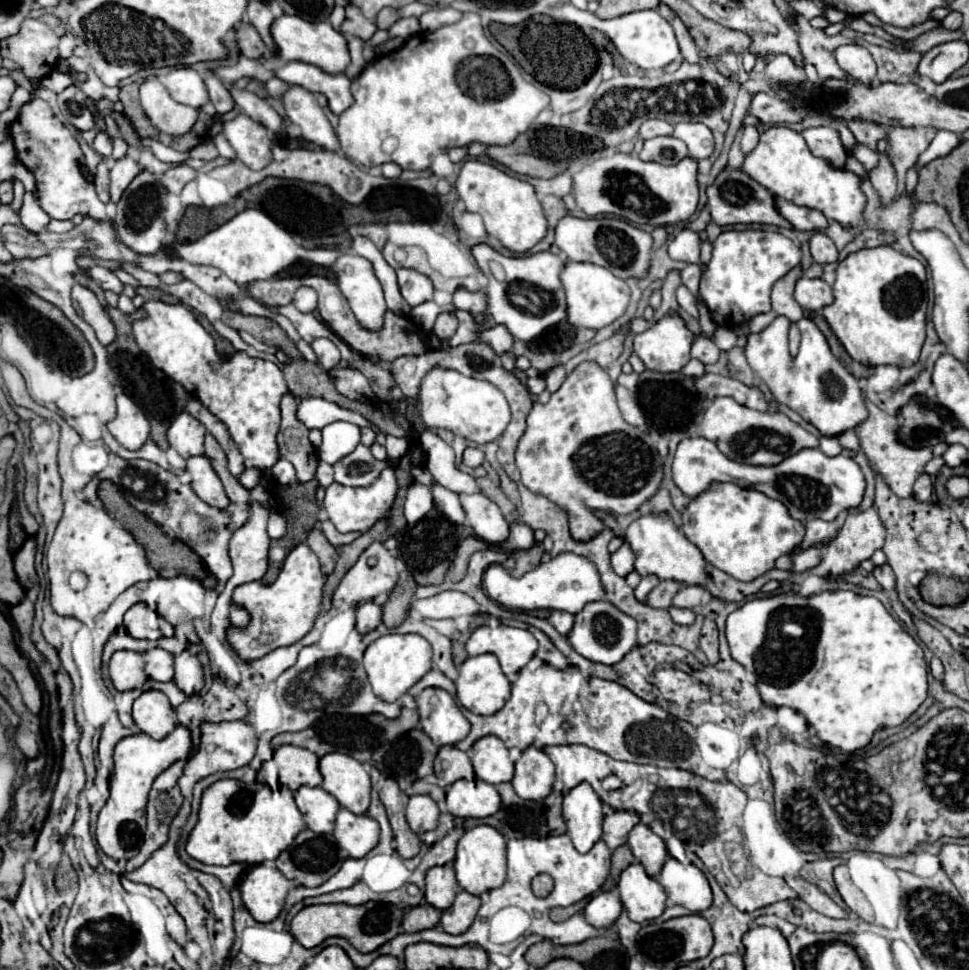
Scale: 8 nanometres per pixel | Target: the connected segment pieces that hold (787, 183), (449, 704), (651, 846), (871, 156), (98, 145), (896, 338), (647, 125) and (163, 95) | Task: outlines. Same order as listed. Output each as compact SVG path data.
M773 125L765 129L759 137L757 147L745 155L741 169L773 195L795 205L817 209L827 219L833 219L843 227L857 227L863 217L867 197L861 191L861 177L847 169L837 169L821 157L815 157L809 151L803 135L785 125Z
M429 687L415 697L415 701L421 715L421 729L437 743L437 747L455 745L467 737L471 725L445 689Z
M635 825L629 831L629 847L635 855L635 859L645 867L647 875L657 877L667 861L667 849L661 837L657 837L649 827Z
M857 143L857 145L855 145L853 155L855 155L855 157L857 157L857 161L859 161L865 169L869 169L869 171L877 167L877 161L879 161L877 151L869 149L869 147L867 147L867 145L863 145L863 143Z
M95 129L95 141L93 141L93 149L95 149L97 153L105 155L105 157L109 157L109 155L111 155L111 149L113 149L111 139L109 139L109 137L107 137L103 131L99 131L99 129Z
M889 245L861 249L839 263L833 295L835 301L823 309L823 317L855 361L871 367L917 363L927 313L927 273L921 261Z
M647 119L647 121L643 121L643 125L639 129L641 139L651 139L657 135L671 135L671 133L673 133L673 125L665 123L661 119Z
M157 79L143 81L139 87L139 97L143 111L159 131L169 135L185 135L185 131L189 131L189 127L197 121L197 109L173 101L165 85Z

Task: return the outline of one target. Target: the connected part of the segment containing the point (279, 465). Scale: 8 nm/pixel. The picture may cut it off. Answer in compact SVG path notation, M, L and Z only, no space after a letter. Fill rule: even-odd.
M279 459L273 467L273 477L281 483L281 485L291 485L291 483L297 483L295 479L295 467L287 461L287 459Z

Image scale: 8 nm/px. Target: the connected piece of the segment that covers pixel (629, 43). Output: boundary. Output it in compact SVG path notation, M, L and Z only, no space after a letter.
M645 9L645 11L635 11L629 15L621 15L617 19L597 19L595 15L589 13L589 23L591 29L597 29L609 37L609 41L617 47L623 59L639 65L641 69L661 69L675 61L679 57L679 47L677 39L673 33L673 27L655 11L655 9Z

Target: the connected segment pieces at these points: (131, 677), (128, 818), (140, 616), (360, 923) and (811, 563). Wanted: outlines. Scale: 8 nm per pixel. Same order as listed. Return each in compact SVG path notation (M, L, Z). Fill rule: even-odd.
M115 651L109 661L109 677L117 691L141 689L147 681L145 675L145 661L143 655L137 651Z
M177 725L165 739L155 741L147 733L137 733L121 739L115 747L115 769L109 779L111 797L99 813L97 821L97 843L99 847L113 857L115 861L127 861L139 853L145 835L145 803L149 789L157 775L161 775L169 765L179 759L187 759L191 751L191 731L183 725Z
M137 603L125 613L123 625L127 627L129 635L137 639L159 639L159 637L173 636L173 625L167 623L163 617L159 617L155 611L151 611L145 603Z
M369 901L365 905L311 905L303 907L291 921L291 935L307 949L321 945L327 937L343 937L347 939L357 951L371 953L389 939L401 933L403 909L391 903L375 903Z
M811 547L811 549L795 555L795 557L793 557L793 567L791 567L791 571L801 573L801 571L805 571L805 569L809 569L809 567L815 567L815 565L819 563L819 553L821 553L821 547Z

